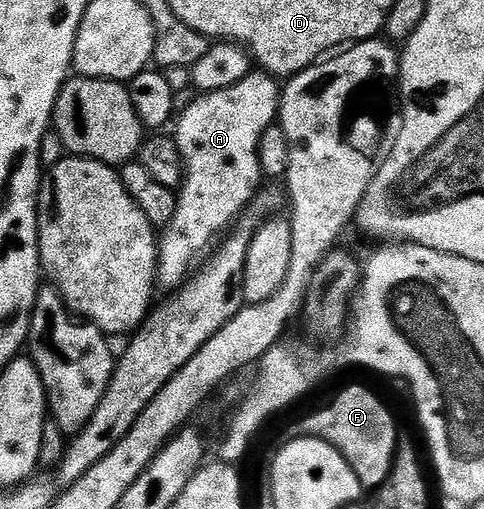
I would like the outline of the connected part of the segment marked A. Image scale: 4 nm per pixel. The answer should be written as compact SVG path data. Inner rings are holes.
M256 69L246 77L242 77L242 81L238 81L226 89L197 94L195 96L197 99L184 112L182 112L183 110L179 112L174 123L174 128L176 127L174 138L176 149L180 152L182 182L176 195L176 208L172 214L172 221L163 224L158 235L159 286L172 287L171 289L183 287L189 276L193 274L197 264L209 254L213 244L229 230L227 227L239 217L240 210L247 203L249 206L253 202L254 196L261 186L261 184L259 185L260 179L262 180L260 134L277 122L281 90L281 84L273 76Z

